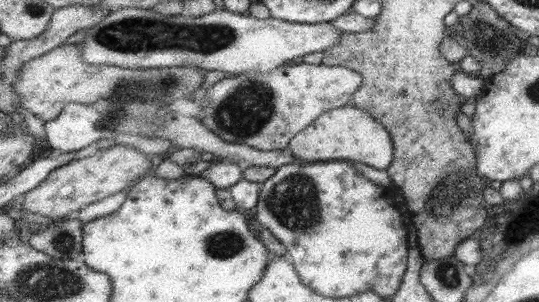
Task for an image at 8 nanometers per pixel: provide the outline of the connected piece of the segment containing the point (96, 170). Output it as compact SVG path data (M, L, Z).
M127 144L100 149L92 156L71 160L54 169L33 191L24 195L23 211L43 223L53 223L75 216L79 209L103 201L115 193L128 190L143 178L150 168L149 155Z

